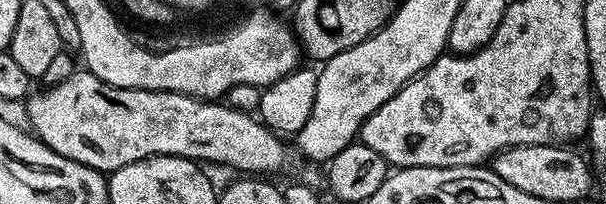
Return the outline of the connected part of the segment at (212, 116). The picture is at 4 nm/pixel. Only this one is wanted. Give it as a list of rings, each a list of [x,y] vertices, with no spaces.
[[[76,71],[64,82],[42,91],[44,93],[32,92],[26,98],[27,114],[34,136],[57,151],[57,155],[73,159],[90,169],[98,169],[104,175],[110,175],[146,157],[188,157],[196,163],[216,161],[219,165],[240,169],[243,175],[271,175],[267,173],[275,173],[287,165],[287,145],[283,142],[286,140],[280,134],[268,129],[252,114],[237,111],[215,99],[186,97],[180,93],[148,89],[122,89],[86,71]]]

